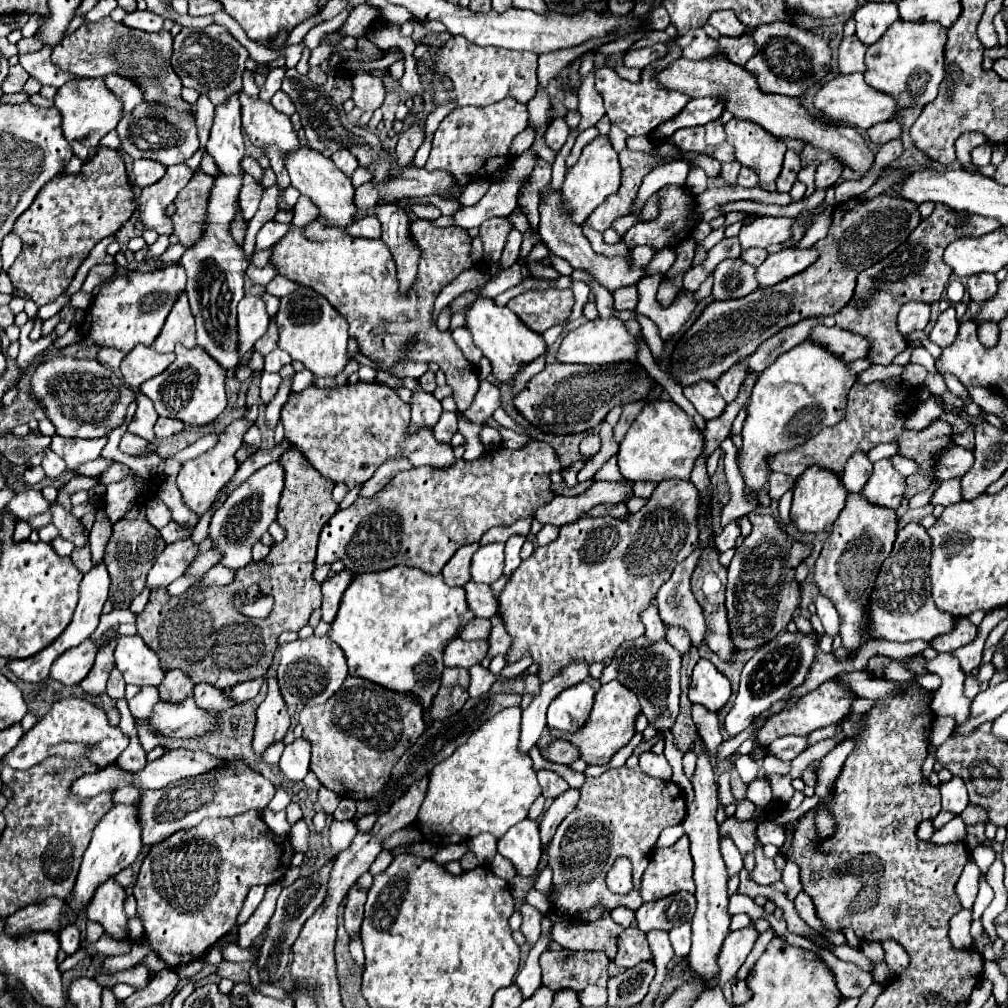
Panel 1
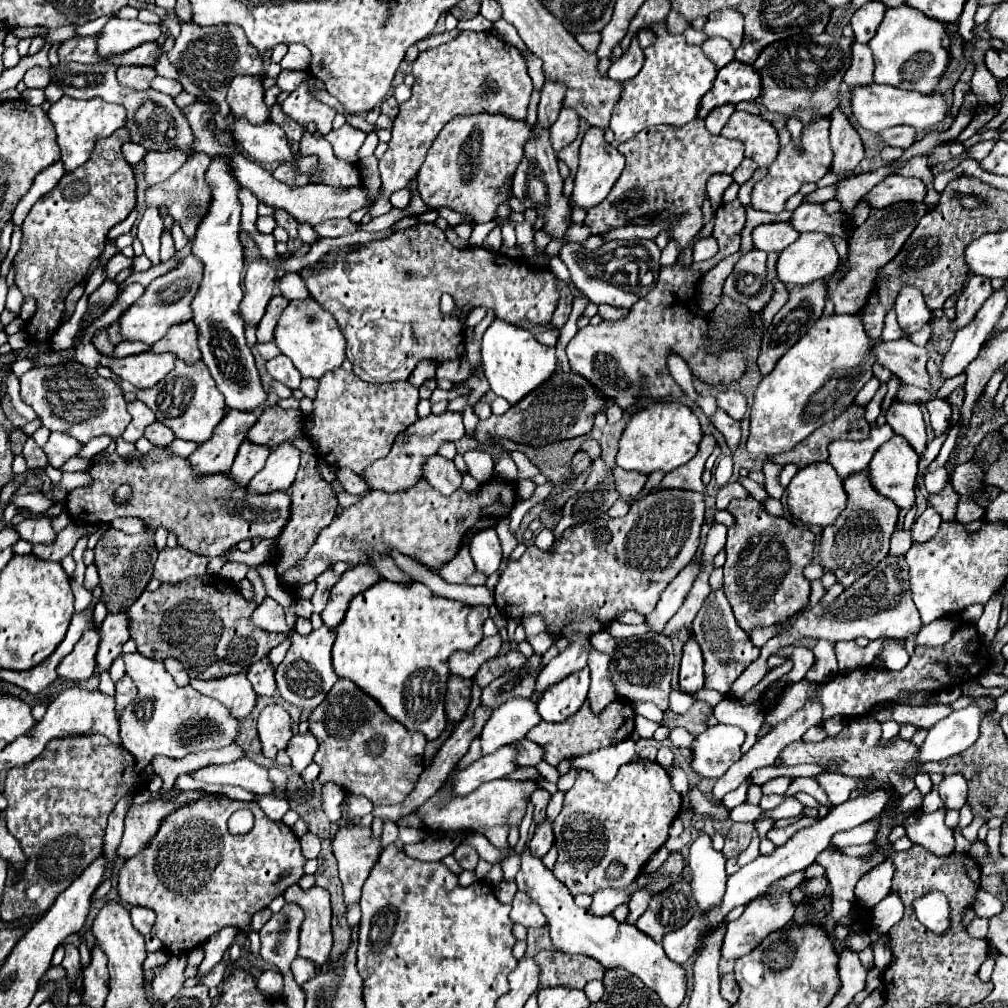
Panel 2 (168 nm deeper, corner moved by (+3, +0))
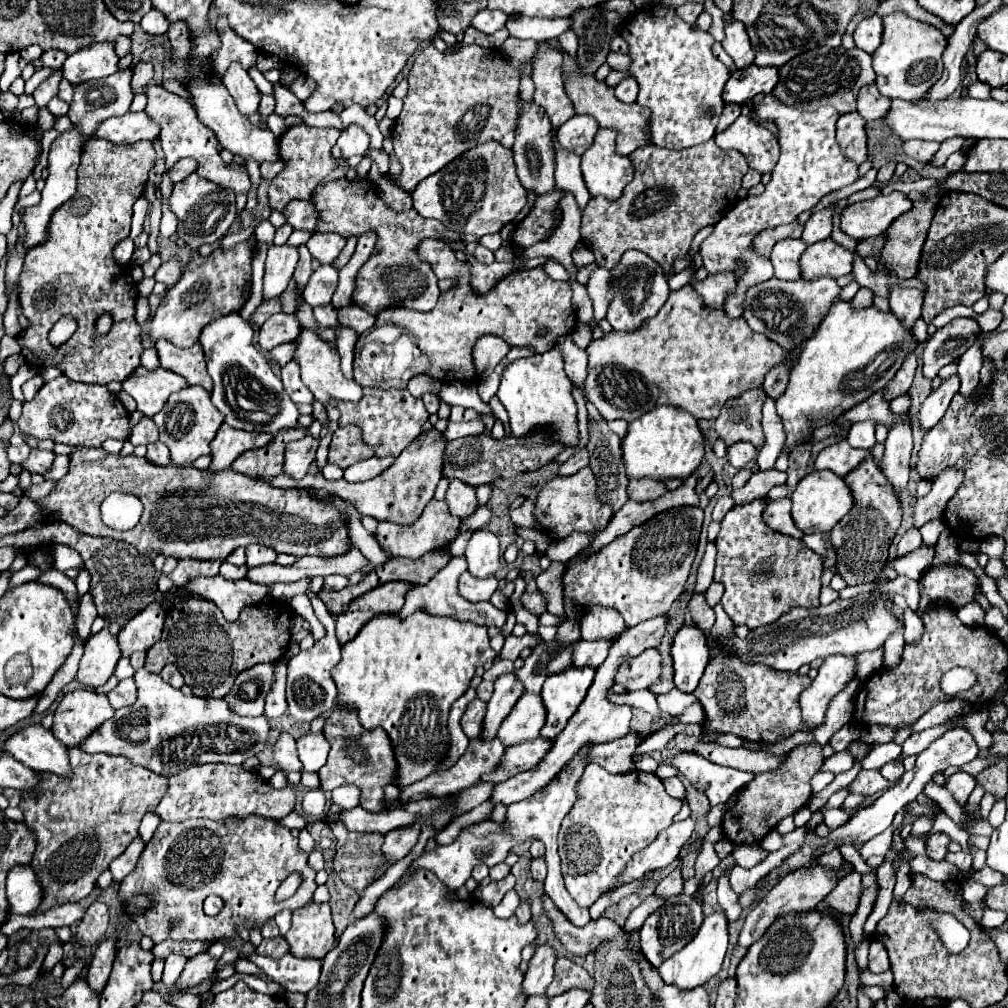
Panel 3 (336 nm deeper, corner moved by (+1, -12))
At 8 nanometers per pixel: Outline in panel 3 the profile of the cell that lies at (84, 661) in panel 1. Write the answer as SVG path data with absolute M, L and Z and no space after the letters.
M102 628L98 634L90 636L90 640L84 644L84 656L80 660L80 670L76 674L76 680L88 688L104 684L114 674L120 656L122 654L118 638L112 636L108 628Z

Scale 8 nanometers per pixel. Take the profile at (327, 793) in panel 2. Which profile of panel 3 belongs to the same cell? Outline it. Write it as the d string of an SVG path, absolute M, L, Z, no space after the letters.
M346 784L346 786L340 786L332 792L332 800L342 806L344 810L352 810L356 806L360 806L360 790L352 784Z

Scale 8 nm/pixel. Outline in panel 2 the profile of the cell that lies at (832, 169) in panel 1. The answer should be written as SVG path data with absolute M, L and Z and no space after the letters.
M832 112L832 126L830 126L830 144L834 150L834 160L830 172L834 174L848 174L852 172L860 160L864 158L864 148L858 132L852 128L848 118L840 112Z

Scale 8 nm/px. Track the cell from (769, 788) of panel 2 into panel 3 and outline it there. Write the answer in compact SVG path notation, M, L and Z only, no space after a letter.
M846 750L836 752L829 758L825 759L821 766L821 772L832 772L835 775L848 771L854 764L854 758Z

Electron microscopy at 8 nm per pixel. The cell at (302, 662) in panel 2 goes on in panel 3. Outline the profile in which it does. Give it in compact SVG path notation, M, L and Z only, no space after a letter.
M312 588L306 590L306 596L312 602L312 608L318 616L318 620L326 626L326 636L318 640L310 650L298 652L288 662L288 680L286 680L286 700L288 700L288 712L298 722L312 722L316 716L330 712L336 706L336 684L330 676L330 670L340 662L340 642L334 634L334 616L328 614L324 602L318 598L318 594L312 592Z

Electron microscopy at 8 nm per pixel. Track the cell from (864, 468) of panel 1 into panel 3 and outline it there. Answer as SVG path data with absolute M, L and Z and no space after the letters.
M846 440L832 444L818 452L814 460L814 470L832 470L838 476L846 476L852 468L856 468L866 456L870 456L870 450L852 448Z

